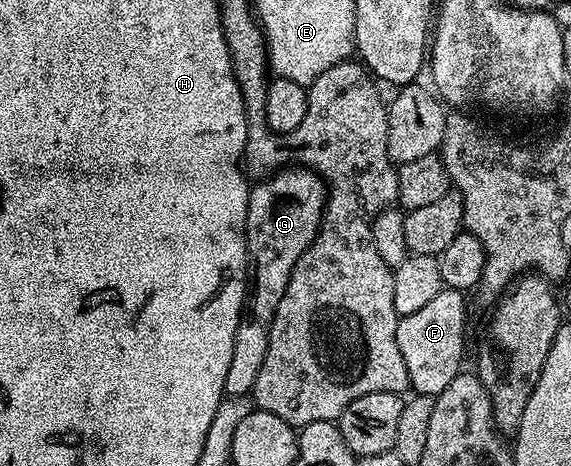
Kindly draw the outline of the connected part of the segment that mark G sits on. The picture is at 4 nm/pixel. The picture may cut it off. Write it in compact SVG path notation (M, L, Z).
M292 165L281 169L267 181L251 188L248 193L248 212L244 236L248 239L248 266L250 268L250 286L246 291L244 313L234 333L234 357L230 357L230 369L226 369L225 396L248 395L254 389L254 381L258 381L258 373L262 370L262 361L266 361L266 349L270 345L270 325L274 321L274 313L278 309L278 301L282 301L282 293L286 293L286 285L290 281L290 273L294 265L306 253L306 249L314 241L320 231L320 223L324 219L324 204L328 202L328 188L323 179L315 171L303 166Z

